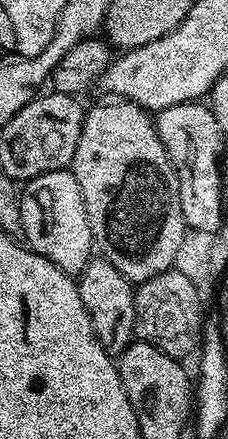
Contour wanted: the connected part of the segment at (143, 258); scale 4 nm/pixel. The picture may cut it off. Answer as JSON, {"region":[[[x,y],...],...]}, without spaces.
{"region":[[[105,100],[109,101],[85,109],[85,122],[75,147],[71,172],[79,183],[100,256],[110,261],[131,283],[140,283],[155,279],[160,273],[176,266],[179,247],[183,247],[187,232],[179,199],[179,179],[159,139],[150,110],[133,101]]]}

